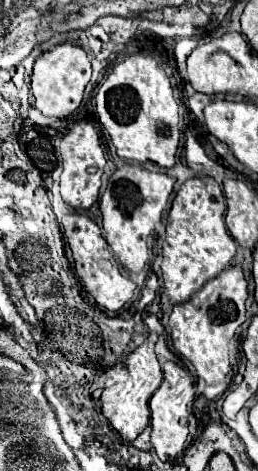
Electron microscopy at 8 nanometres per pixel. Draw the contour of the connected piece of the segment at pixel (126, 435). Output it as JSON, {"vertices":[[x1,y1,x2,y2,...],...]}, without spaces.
{"vertices":[[149,335,143,345,139,345,135,351,127,355,123,363,113,365,91,383,91,391,97,395,97,405,125,441,133,441,149,425,149,399,163,379,161,365,157,363,153,351,155,343,157,335]]}

